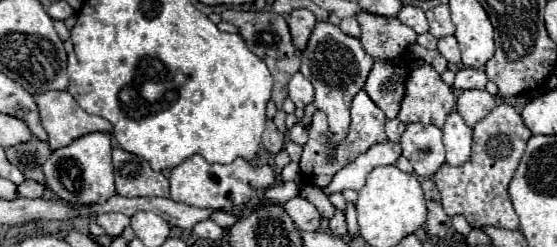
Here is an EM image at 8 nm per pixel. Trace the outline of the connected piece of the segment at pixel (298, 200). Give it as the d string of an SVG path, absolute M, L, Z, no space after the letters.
M296 196L296 198L290 198L288 202L282 204L284 212L294 220L294 226L298 230L316 230L318 224L320 224L320 212L316 210L314 204L310 204L308 200L304 200L302 196Z

